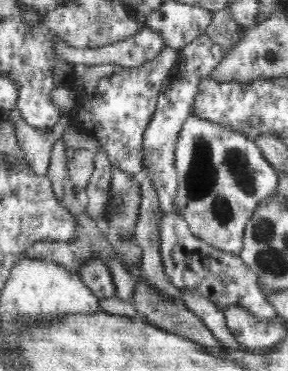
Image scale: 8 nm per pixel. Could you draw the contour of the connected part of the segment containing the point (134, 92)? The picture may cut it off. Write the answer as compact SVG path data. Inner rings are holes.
M166 46L156 59L146 61L140 67L120 69L110 77L102 77L93 94L75 91L76 103L70 114L74 126L100 142L112 168L124 170L134 177L138 177L144 169L142 158L146 151L142 148L143 133L154 115L158 96L178 57L179 49Z

